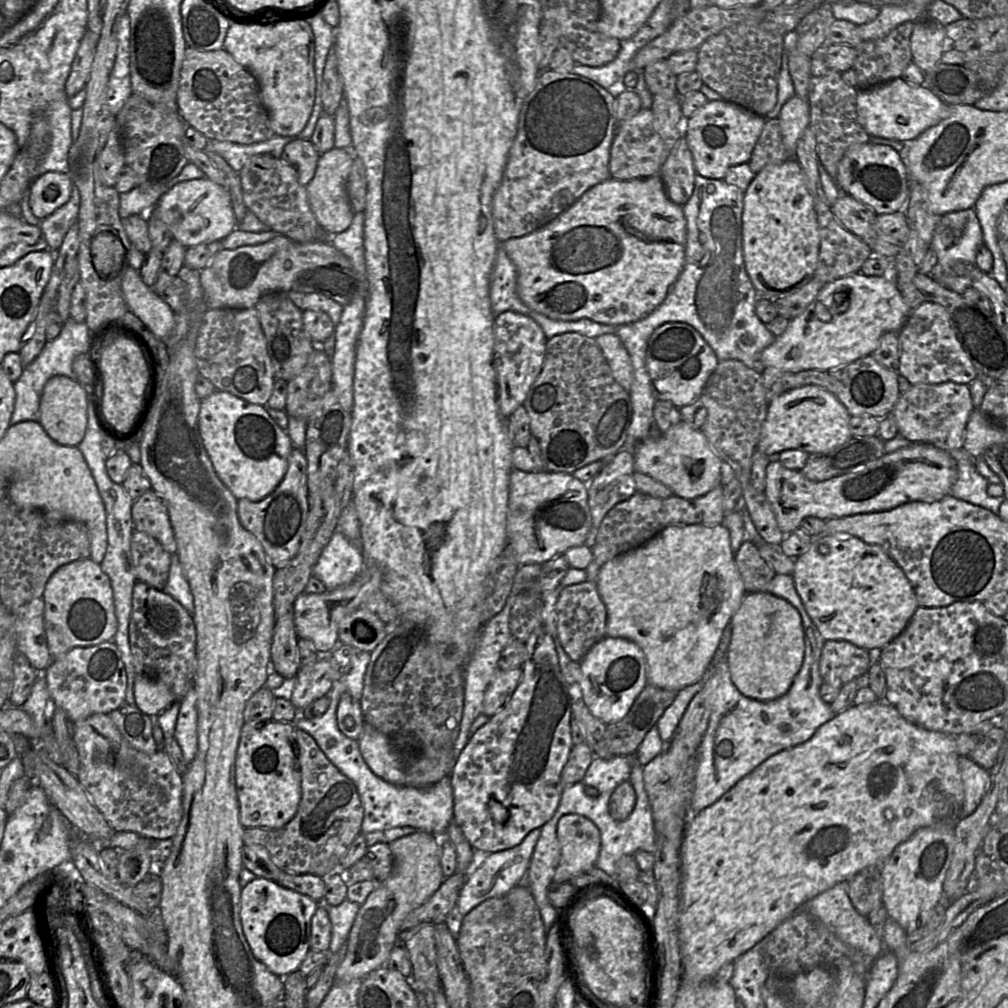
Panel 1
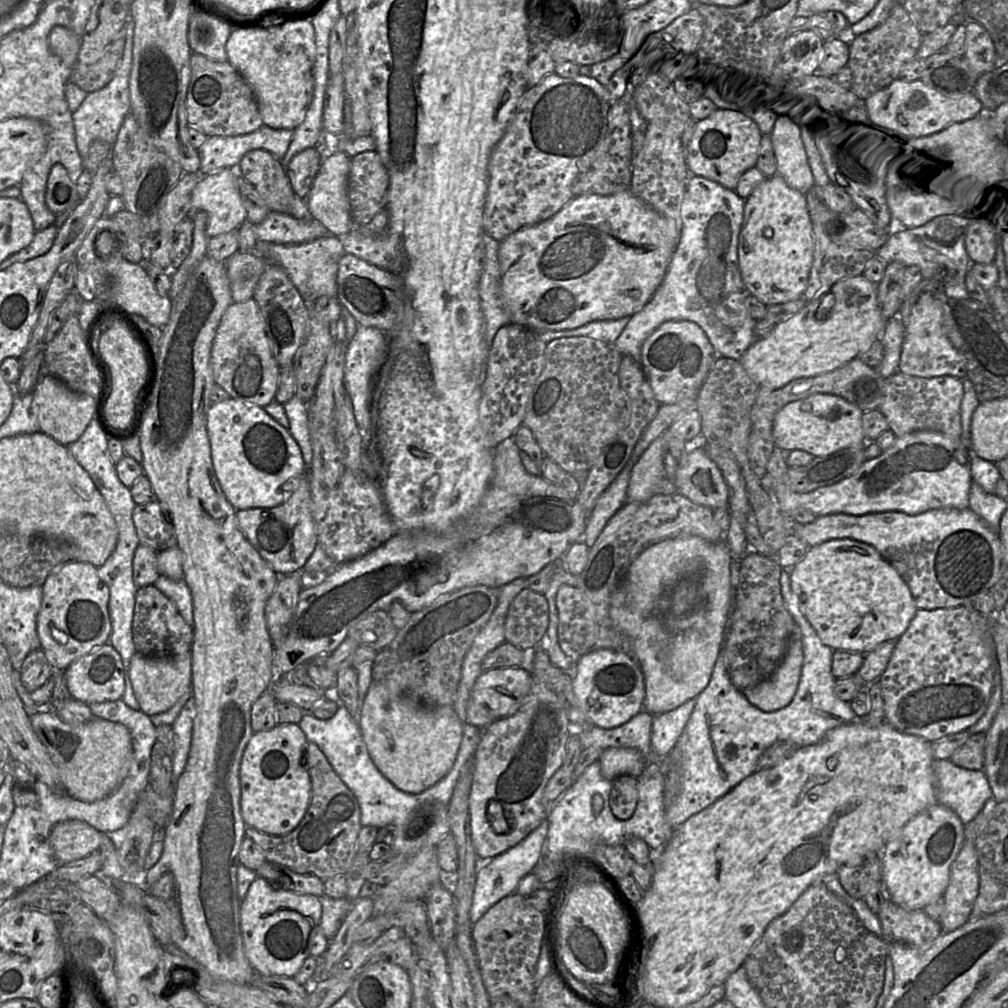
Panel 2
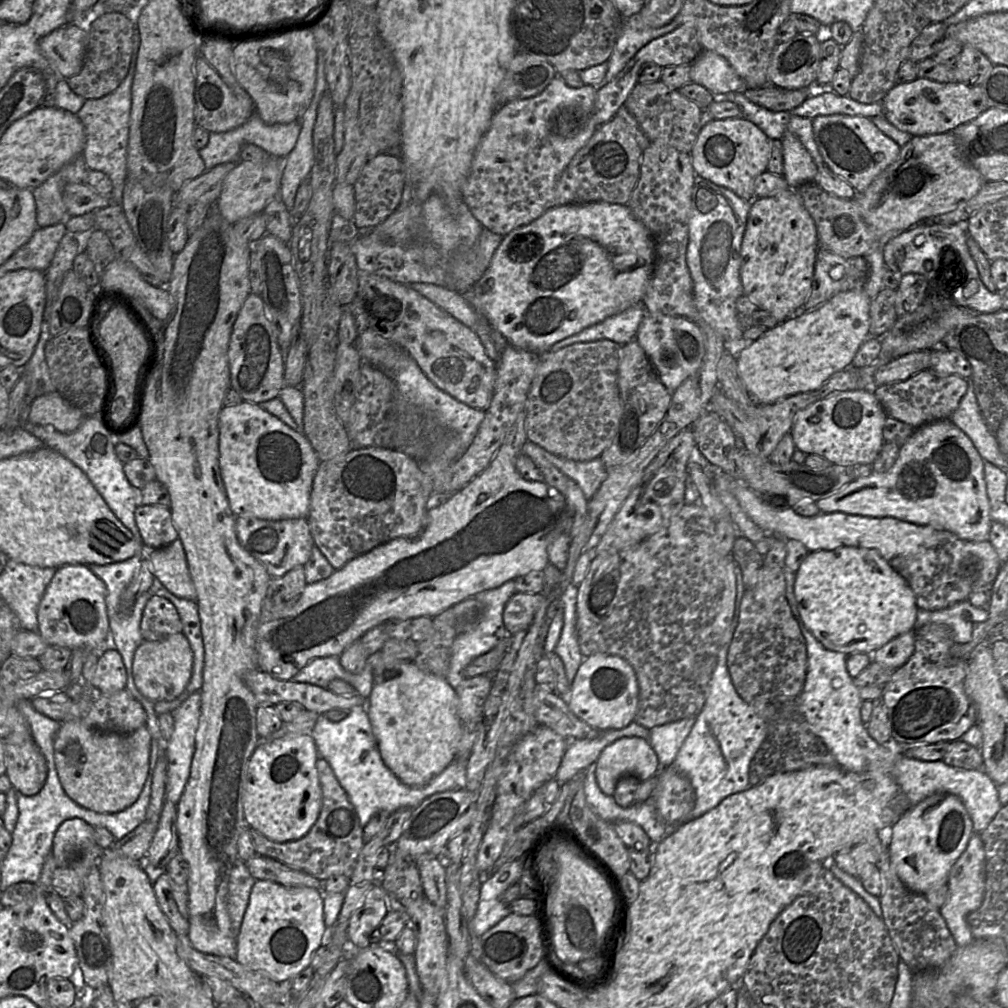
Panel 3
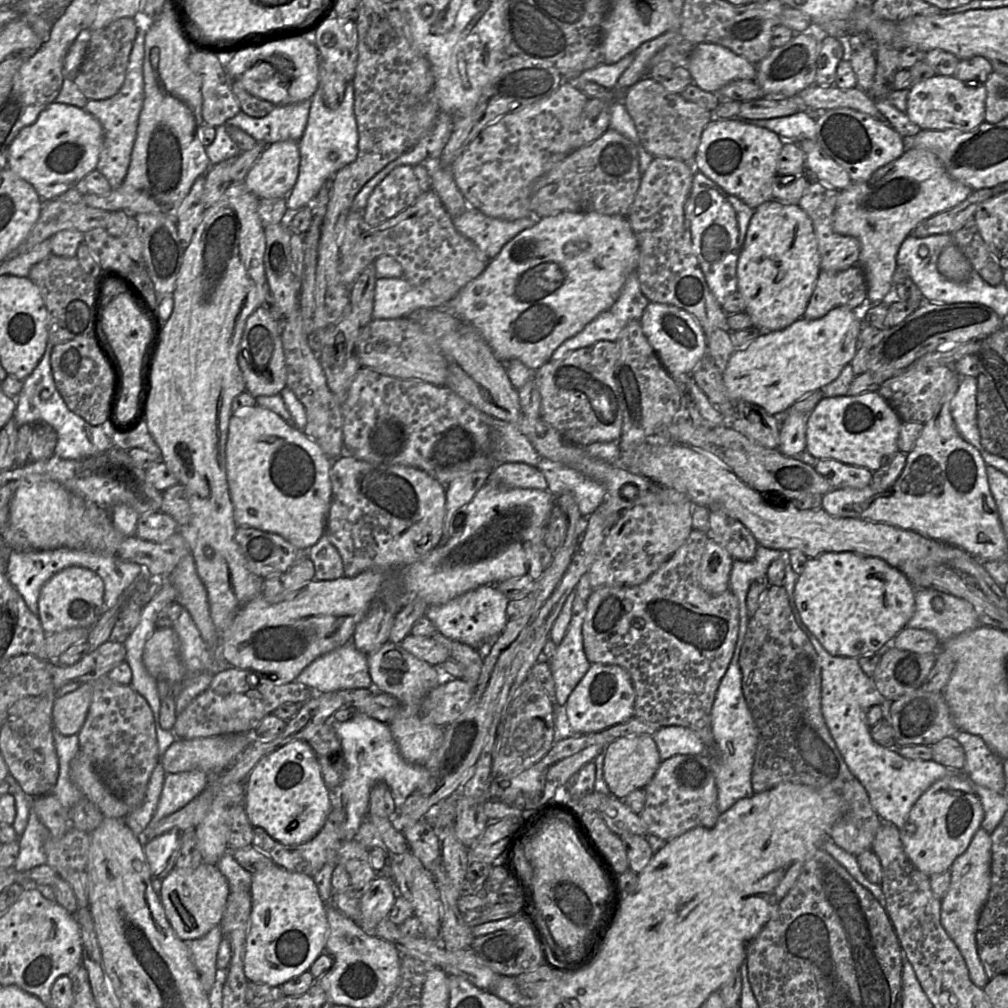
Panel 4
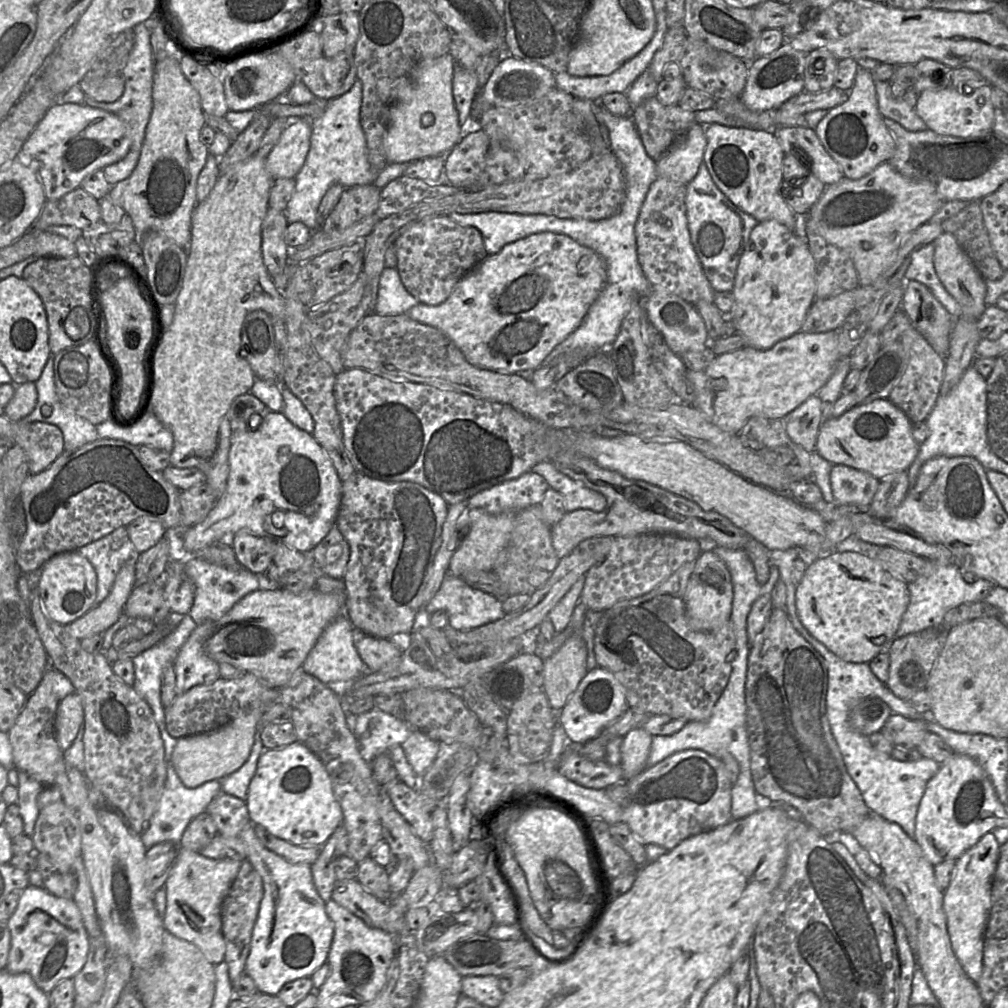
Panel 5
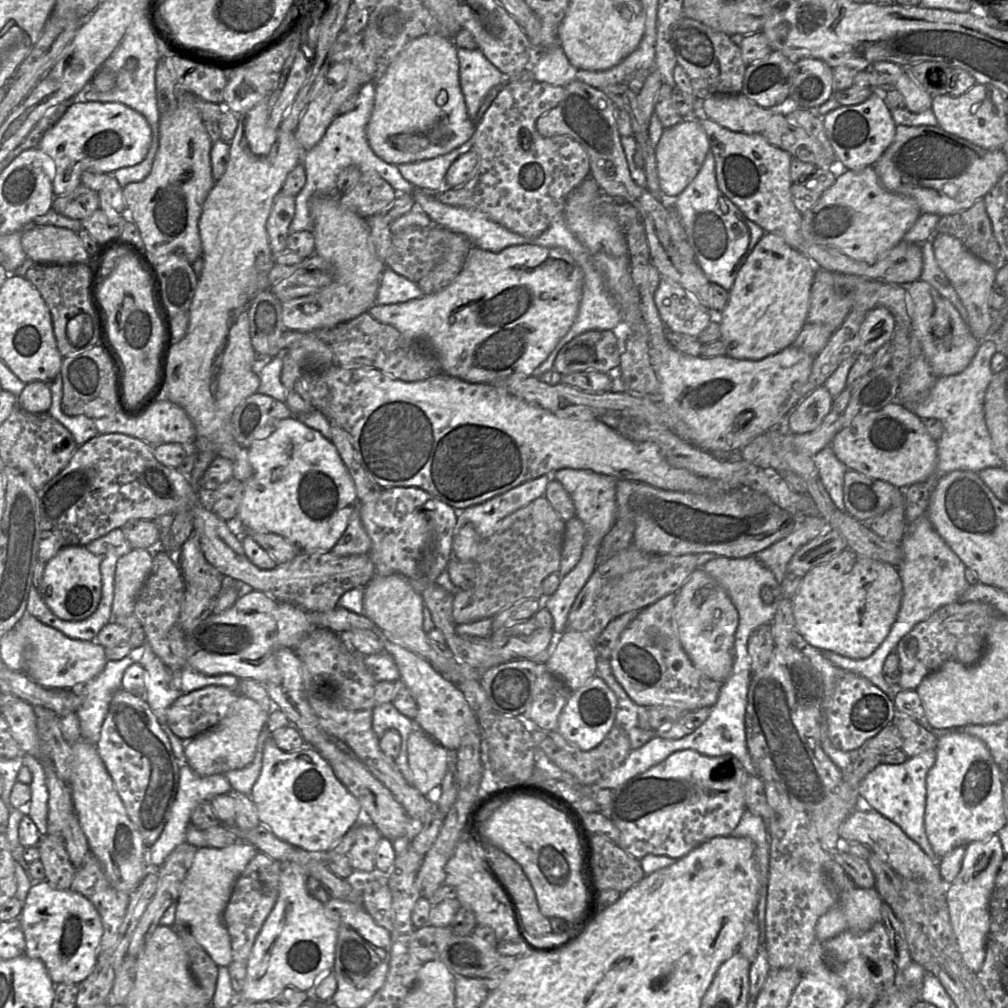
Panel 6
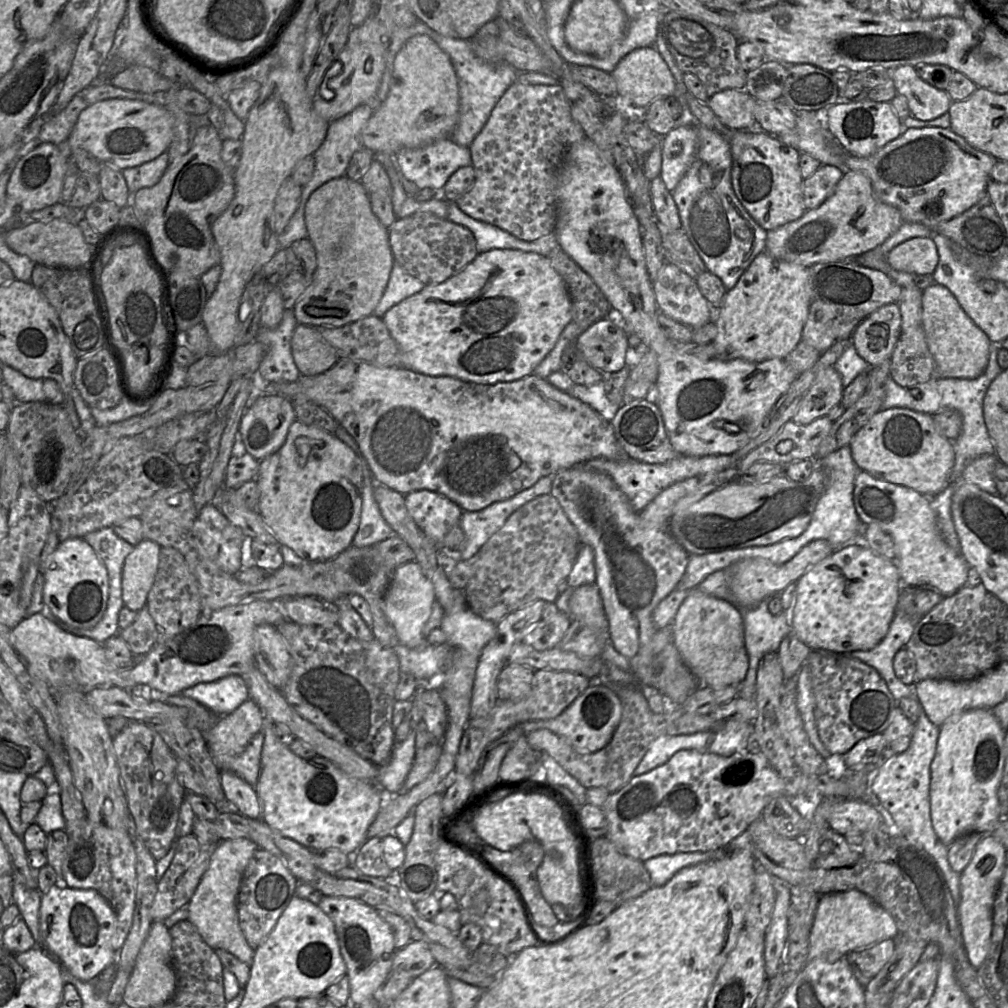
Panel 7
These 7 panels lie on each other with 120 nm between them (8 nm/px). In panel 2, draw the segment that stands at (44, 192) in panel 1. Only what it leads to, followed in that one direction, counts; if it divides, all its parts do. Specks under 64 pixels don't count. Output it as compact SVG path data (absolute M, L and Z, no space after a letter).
M56 164L52 167L46 186L45 202L56 216L69 209L75 209L79 203L76 184L70 180L67 170Z

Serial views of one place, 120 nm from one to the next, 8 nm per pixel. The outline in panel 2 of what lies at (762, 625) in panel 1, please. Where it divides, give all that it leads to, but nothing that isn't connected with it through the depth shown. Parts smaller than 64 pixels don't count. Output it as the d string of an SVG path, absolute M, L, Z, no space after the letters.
M797 624L788 639L785 655L770 676L743 691L745 698L762 711L770 712L788 705L798 686L802 663L803 645Z

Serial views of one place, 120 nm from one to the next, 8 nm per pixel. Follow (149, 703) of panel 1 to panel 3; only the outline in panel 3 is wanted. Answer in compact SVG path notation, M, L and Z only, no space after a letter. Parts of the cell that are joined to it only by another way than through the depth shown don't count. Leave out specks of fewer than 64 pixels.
M175 633L157 641L143 640L133 658L133 678L138 691L148 700L172 701L186 688L192 675L193 652L185 635Z

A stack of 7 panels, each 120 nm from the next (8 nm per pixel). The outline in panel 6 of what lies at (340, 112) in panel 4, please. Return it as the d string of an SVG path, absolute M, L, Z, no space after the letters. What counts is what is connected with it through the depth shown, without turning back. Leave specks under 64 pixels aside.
M364 83L359 88L357 95L358 101L355 108L339 114L328 126L318 144L310 151L304 152L302 164L305 167L306 183L295 196L295 214L289 226L290 233L313 232L310 199L315 194L337 195L337 177L343 169L350 165L358 167L362 174L375 173L387 181L398 194L412 194L415 190L415 187L401 175L398 166L389 164L378 157L368 143L366 130L374 107L374 83Z

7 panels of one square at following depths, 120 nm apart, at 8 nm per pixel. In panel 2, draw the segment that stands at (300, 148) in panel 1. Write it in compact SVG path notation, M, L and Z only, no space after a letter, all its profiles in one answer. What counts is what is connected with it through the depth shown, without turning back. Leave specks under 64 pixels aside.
M317 147L297 153L289 162L286 173L294 192L300 198L308 196L321 162L322 156Z

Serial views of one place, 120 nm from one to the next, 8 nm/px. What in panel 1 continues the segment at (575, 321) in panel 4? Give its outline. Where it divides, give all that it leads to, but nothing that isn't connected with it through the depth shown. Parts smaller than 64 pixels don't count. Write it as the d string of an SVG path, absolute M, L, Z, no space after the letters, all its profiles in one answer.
M661 175L632 180L605 180L587 190L573 205L540 229L506 240L500 245L517 269L517 293L521 301L535 312L554 320L576 321L590 319L598 323L620 326L640 320L655 310L666 298L680 276L686 257L687 221L683 206L673 202L667 195Z

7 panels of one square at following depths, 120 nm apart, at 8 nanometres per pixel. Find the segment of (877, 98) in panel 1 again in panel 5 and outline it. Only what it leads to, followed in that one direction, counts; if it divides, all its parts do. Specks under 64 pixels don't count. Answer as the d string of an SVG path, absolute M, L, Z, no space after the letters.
M985 84L970 94L962 94L954 87L942 90L924 90L918 94L915 111L928 129L947 136L982 136L993 131L994 108L991 101L992 86Z

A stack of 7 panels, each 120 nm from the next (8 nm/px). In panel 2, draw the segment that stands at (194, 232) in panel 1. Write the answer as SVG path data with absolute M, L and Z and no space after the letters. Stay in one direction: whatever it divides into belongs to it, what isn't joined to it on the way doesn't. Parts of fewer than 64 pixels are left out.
M238 167L226 168L210 175L203 175L191 195L191 213L203 210L208 215L206 233L212 238L236 230L247 220L241 194L237 185Z

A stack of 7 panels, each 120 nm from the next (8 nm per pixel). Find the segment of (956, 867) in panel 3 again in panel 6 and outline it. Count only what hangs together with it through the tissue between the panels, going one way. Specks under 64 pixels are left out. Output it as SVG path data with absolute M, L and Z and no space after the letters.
M997 834L986 840L971 842L965 848L961 869L955 880L947 885L947 905L961 957L966 966L977 973L986 955L990 928L990 898L1004 853Z

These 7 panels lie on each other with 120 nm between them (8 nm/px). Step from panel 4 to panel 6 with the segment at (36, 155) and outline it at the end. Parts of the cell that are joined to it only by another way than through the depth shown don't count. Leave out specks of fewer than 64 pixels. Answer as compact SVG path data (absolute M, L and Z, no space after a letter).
M76 102L72 104L43 136L39 150L52 158L55 163L55 175L52 178L55 197L66 196L81 185L84 171L94 169L113 174L120 168L134 166L142 162L152 143L152 130L146 118L134 109L122 103Z

